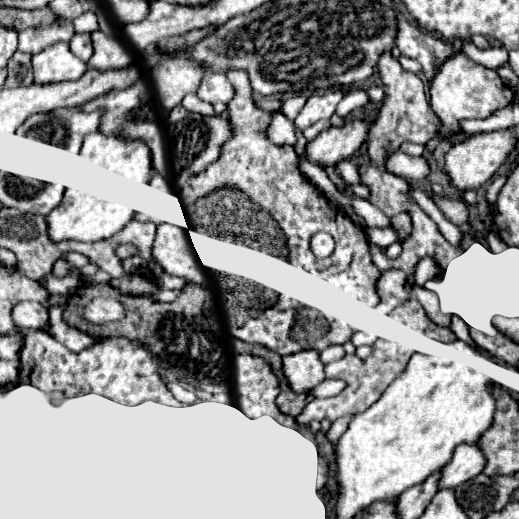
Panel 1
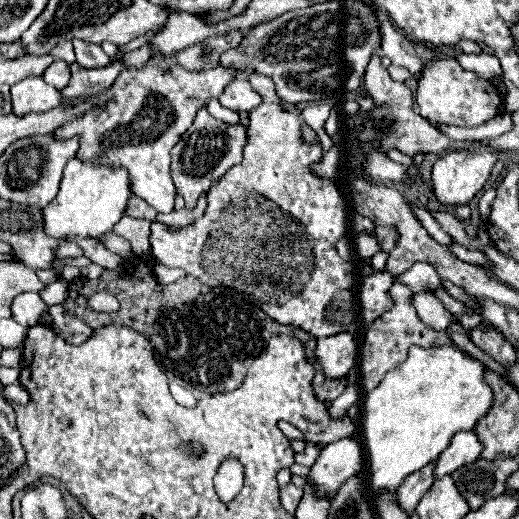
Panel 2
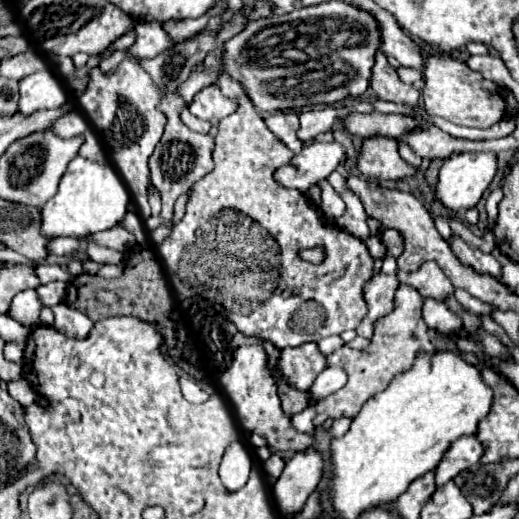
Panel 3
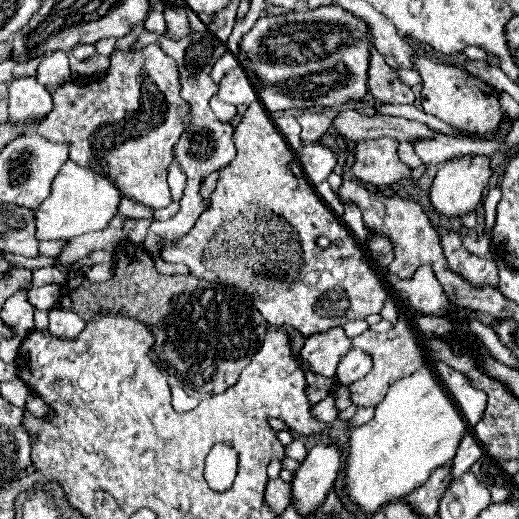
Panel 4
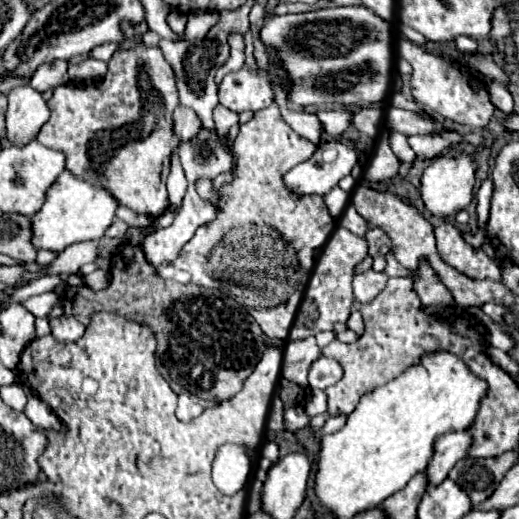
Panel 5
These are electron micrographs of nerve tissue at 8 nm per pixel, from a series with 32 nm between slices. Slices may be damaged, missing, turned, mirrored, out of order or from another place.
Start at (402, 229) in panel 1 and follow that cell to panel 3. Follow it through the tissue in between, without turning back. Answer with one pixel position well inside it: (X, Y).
(390, 237)

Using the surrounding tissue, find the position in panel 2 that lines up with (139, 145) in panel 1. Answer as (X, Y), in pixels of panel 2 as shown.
(122, 165)

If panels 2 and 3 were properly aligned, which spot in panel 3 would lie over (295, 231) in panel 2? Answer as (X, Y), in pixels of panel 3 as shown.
(266, 238)

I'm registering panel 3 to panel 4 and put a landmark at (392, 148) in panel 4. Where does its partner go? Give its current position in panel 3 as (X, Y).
(393, 146)

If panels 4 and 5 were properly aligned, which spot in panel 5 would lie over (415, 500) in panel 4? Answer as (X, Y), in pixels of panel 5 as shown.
(396, 503)

